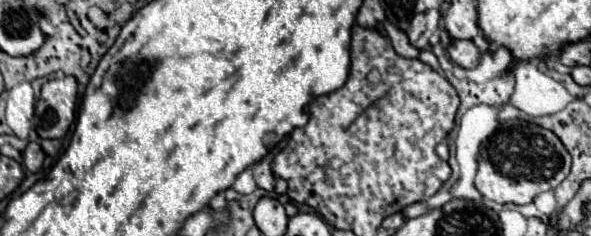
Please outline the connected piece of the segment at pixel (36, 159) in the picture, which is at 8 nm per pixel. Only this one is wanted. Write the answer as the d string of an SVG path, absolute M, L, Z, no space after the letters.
M30 141L28 147L24 149L24 165L28 171L38 171L42 167L42 161L44 161L44 151L42 147L38 145L38 141Z

